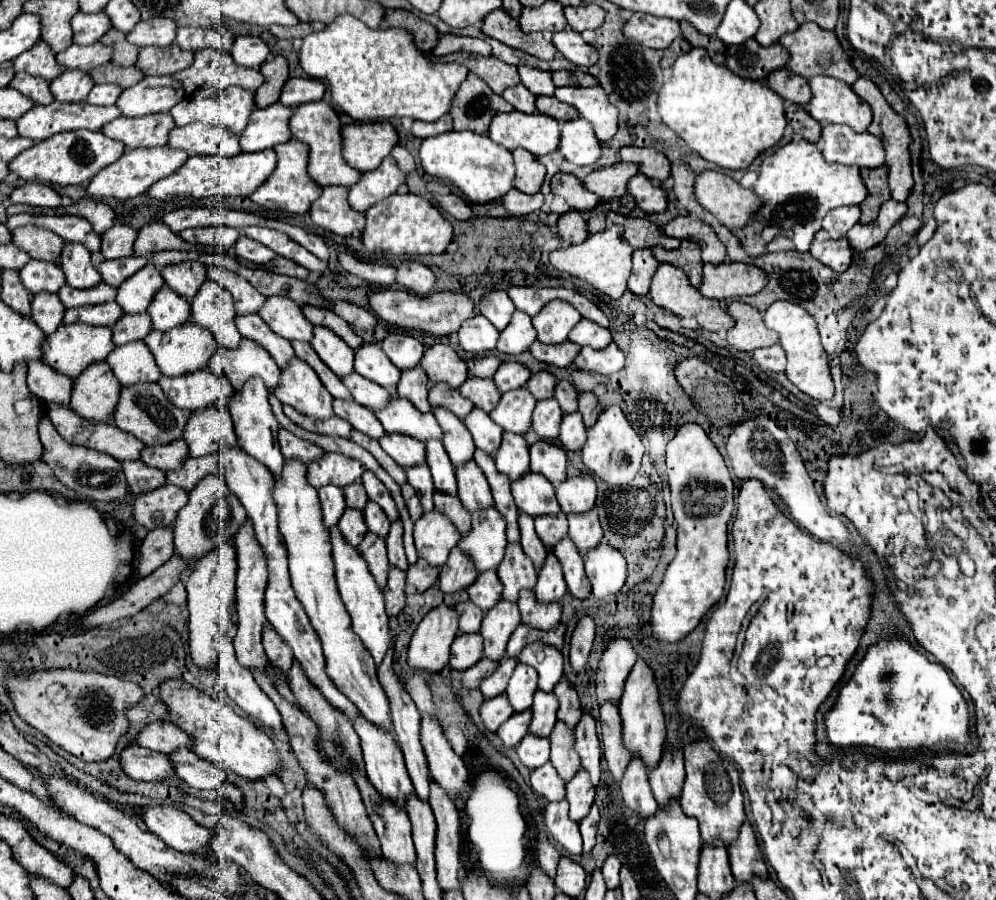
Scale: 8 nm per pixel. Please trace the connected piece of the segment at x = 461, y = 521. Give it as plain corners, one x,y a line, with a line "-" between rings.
434,491
434,507
442,511
448,519
452,519
462,535
470,529
470,513
458,497
450,497
442,491

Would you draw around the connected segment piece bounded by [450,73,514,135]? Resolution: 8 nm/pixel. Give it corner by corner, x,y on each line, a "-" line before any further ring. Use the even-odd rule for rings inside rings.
468,73
466,81
460,85
452,101
450,115
454,119
456,131
474,131
484,135
488,133
494,115
512,109
514,107
500,95
496,95
480,77

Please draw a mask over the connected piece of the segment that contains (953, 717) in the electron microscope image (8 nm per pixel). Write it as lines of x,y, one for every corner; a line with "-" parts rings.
898,637
868,649
824,721
830,743
840,749
876,747
894,751
938,743
958,747
970,743
968,707
946,669
940,663
930,663

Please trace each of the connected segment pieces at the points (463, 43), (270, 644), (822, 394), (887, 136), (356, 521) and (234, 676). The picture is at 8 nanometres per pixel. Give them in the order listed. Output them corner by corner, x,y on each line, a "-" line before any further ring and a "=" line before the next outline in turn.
446,33
440,37
434,55
448,55
456,51
468,51
468,53
478,53
478,55
490,55
490,45
484,39
474,39
474,37
462,37
454,33
=
264,625
264,633
262,633
262,643
264,643
264,651
266,657
280,667
284,673
290,671
290,665
294,661
294,655
290,651
290,647
286,645
286,641
272,629
272,625
=
776,301
774,305
770,305
764,311
764,323
770,329
780,333
780,343
786,349
786,357
788,357
788,365
786,365
788,379
802,393
806,393
818,401
832,399
834,397
834,383
832,383
832,375
830,375
828,355
820,343
820,333
818,333
818,325
816,325
814,317
796,303
=
858,79
852,89
866,101
870,103
872,111
874,111
874,121
872,125
868,127
870,133
878,133
884,141
884,149
886,149
886,165
890,165
890,173
888,173
888,183
890,183
890,189
892,189
892,199
894,201
906,201
906,197
910,195
912,187
914,187
914,179
912,179
912,163
910,163
910,143
912,143
912,137
910,137
910,129
908,129
908,123
902,115
898,115
890,105
888,101
884,99
884,95
880,93
878,85
874,85
870,79
=
346,507
344,515
340,517
338,527
342,529
342,535
346,537
346,541
350,545
360,545
360,535
364,537
368,531
366,521
364,521
364,513
358,509
350,509
350,507
=
224,637
220,657
218,657
218,673
226,687
226,693
236,705
246,711
250,717
256,717
268,729
280,729
280,713
274,703
266,697
266,693
256,685
250,669
238,663
232,647
232,639

